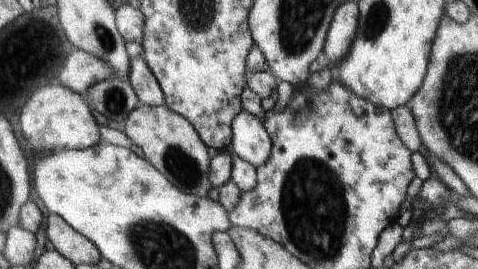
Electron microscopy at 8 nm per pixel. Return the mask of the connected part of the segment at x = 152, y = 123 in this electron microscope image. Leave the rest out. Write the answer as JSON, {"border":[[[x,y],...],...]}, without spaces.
{"border":[[[142,105],[137,107],[125,120],[124,129],[122,130],[124,135],[137,146],[141,151],[145,159],[148,160],[161,175],[171,183],[178,191],[194,194],[201,198],[208,197],[208,192],[212,187],[208,174],[210,173],[210,157],[208,155],[207,147],[202,143],[198,134],[195,132],[195,128],[184,119],[181,115],[170,111],[167,106],[150,107]]]}

